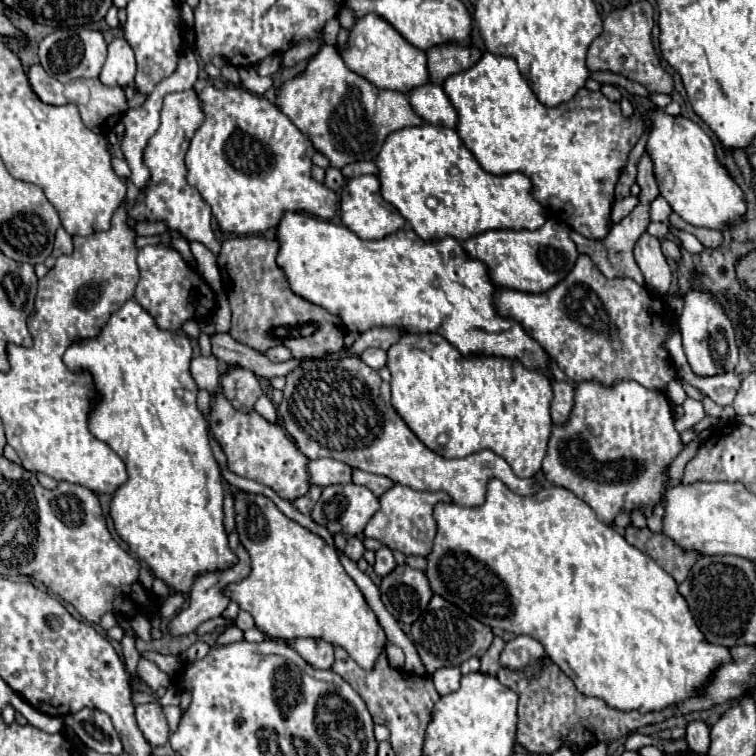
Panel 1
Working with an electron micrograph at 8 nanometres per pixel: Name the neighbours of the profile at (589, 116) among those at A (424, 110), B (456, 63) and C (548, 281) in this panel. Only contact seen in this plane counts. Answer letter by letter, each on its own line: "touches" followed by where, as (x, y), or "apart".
A: touches (451, 105)
B: touches (463, 70)
C: touches (561, 222)

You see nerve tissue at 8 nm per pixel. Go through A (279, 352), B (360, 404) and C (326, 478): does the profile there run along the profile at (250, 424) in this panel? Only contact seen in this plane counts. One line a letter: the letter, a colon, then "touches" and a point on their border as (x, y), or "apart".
A: apart
B: touches (294, 443)
C: touches (307, 473)

